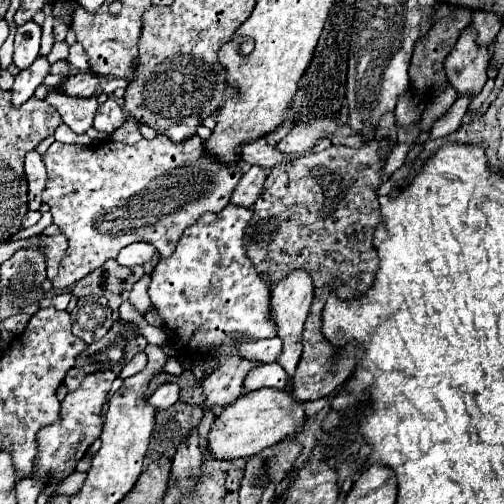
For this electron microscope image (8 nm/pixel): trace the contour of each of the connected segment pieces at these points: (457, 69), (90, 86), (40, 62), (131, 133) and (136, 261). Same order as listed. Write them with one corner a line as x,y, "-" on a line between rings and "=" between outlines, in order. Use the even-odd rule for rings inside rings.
472,27
464,29
458,43
446,59
448,83
458,91
458,95
478,95
486,83
486,67
490,61
490,49
476,43
476,31
=
78,73
78,75
70,75
60,89
64,89
64,93
68,93
70,97
92,97
96,93
96,85
98,85
98,75
94,73
=
38,57
30,69
20,71
12,87
12,107
24,105
24,101
28,101
34,95
36,87
44,83
46,75
50,75
50,63
46,57
=
126,121
120,129
116,129
112,135
110,135
114,141
122,141
122,143
138,143
142,139
142,133
138,129
138,123
136,121
=
132,243
124,251
118,253
116,261
124,267
134,267
134,265
144,265
156,255
156,249
148,243

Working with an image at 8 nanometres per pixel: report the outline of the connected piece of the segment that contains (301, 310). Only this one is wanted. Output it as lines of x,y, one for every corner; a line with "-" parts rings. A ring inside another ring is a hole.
292,271
286,279
282,279
278,285
272,287
270,315
272,315
274,323
276,323
278,337
284,343
282,353
280,353
280,357
278,357
276,363
280,363
284,367
284,371
288,373
288,383
286,383
284,391
292,391
292,377
294,377
298,359
302,355
302,343
300,343
302,341
302,329
304,329
304,321
306,321
308,311
310,311
312,297
314,297
314,285
312,285
312,279
308,277
306,271

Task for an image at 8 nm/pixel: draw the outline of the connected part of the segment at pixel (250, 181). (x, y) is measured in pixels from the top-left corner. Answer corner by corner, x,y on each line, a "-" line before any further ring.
250,167
242,179
238,181
232,197
230,197
230,203
232,205
240,205
240,207
250,207
254,205
256,197
260,195
262,191
262,185
264,185
264,179
266,179
266,169
262,167

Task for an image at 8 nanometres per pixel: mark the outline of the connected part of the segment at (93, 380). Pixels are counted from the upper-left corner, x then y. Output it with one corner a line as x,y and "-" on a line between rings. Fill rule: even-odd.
100,371
90,373
84,377
82,385
68,393
60,405
58,419
38,431
38,457
34,463
34,471
30,473
32,479
44,479
46,485
58,483
66,479
70,473
74,473
76,463
86,455
88,447
100,437
102,433
102,407
106,403
106,397
110,393
112,381
116,379
116,373

